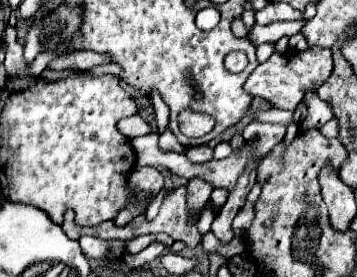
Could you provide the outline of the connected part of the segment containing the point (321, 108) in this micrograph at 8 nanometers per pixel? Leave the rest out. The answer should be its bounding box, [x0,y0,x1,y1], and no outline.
[300,92,333,129]

